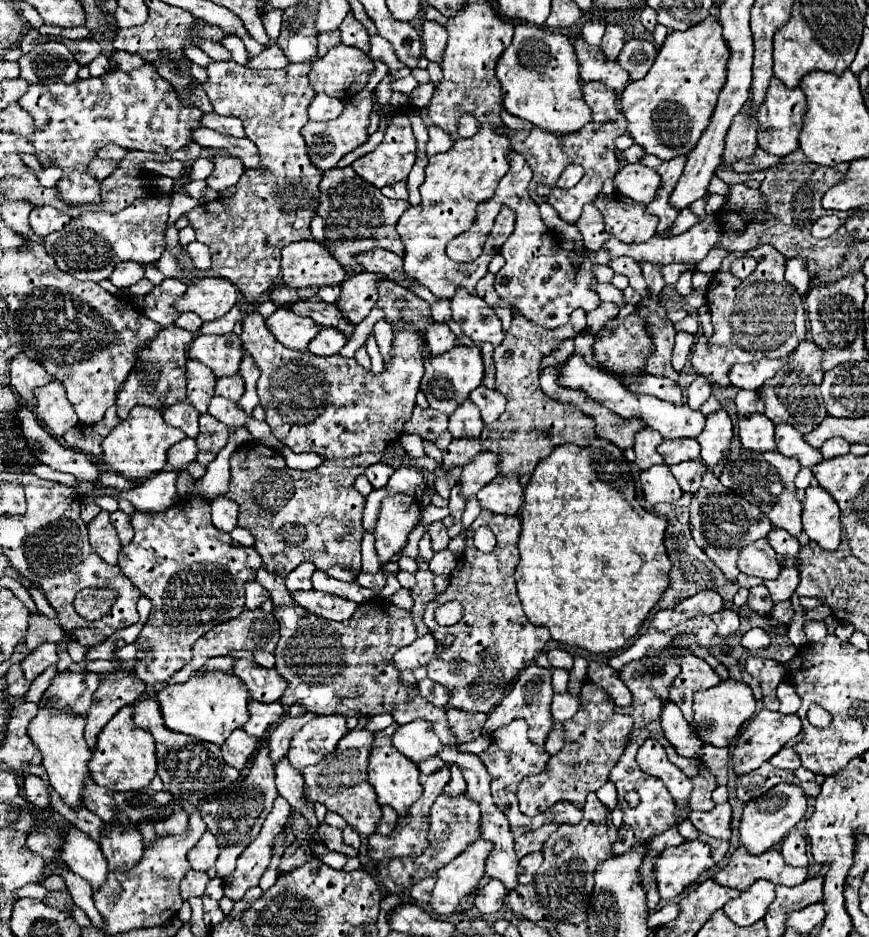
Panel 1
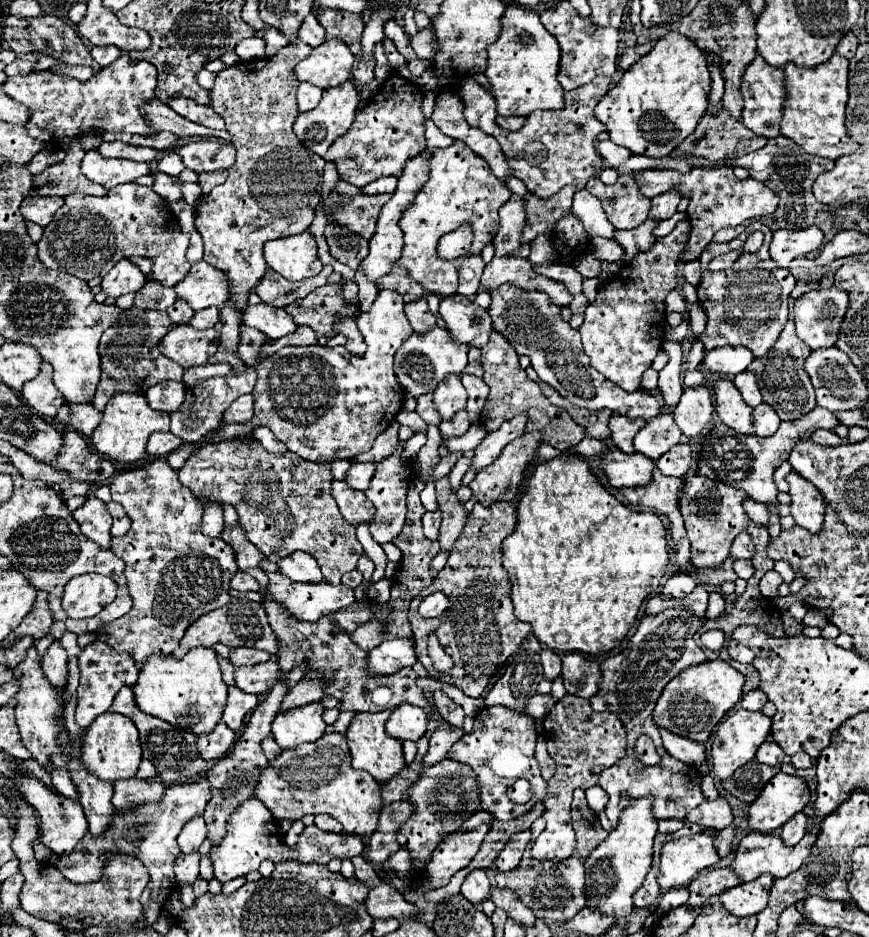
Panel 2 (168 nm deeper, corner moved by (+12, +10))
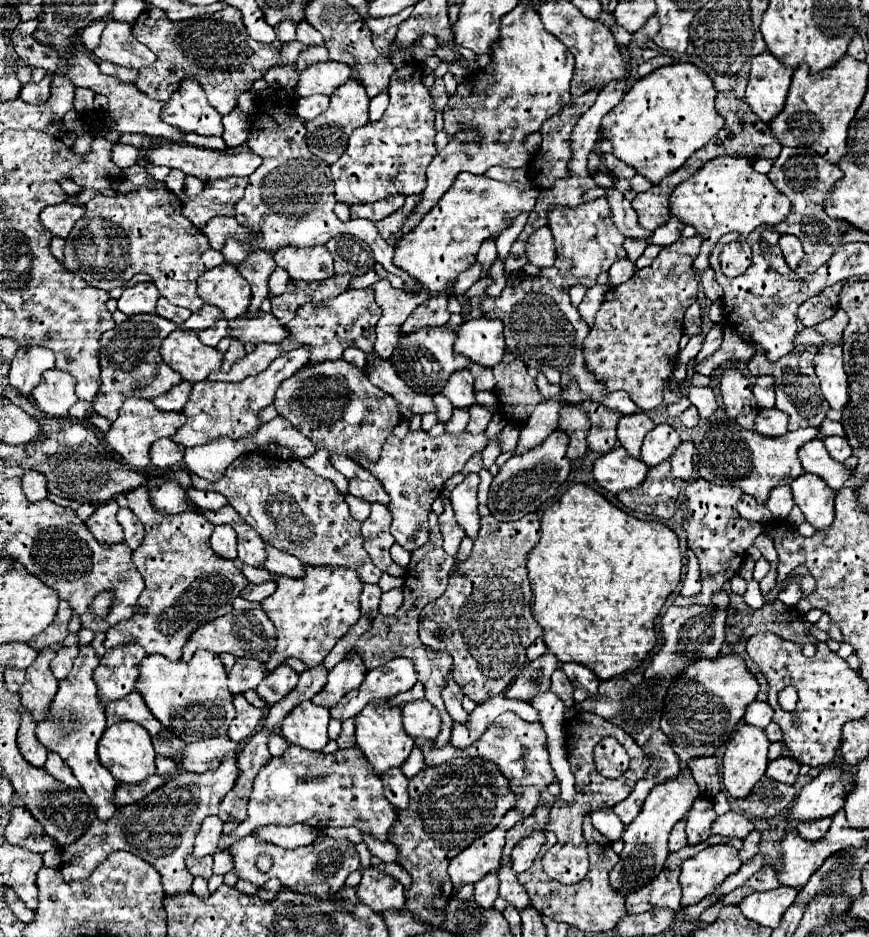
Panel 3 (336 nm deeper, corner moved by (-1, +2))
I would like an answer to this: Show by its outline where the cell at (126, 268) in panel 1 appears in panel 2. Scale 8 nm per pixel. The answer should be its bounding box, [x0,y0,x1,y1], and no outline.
[101,259,145,297]

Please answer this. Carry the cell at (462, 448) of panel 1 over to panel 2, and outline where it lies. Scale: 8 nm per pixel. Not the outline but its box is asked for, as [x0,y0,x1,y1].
[439,411,471,441]

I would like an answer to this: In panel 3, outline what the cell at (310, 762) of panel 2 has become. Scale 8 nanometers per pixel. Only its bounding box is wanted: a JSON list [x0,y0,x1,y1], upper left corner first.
[218,745,396,851]

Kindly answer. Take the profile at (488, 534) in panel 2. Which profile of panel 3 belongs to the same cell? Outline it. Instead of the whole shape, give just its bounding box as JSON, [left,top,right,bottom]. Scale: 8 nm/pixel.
[420,513,542,701]

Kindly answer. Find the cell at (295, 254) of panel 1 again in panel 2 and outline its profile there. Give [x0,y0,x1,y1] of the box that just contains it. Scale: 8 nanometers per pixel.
[265,231,323,281]

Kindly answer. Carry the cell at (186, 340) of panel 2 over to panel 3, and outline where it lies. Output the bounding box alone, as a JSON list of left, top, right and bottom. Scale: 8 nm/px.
[160,329,224,383]

